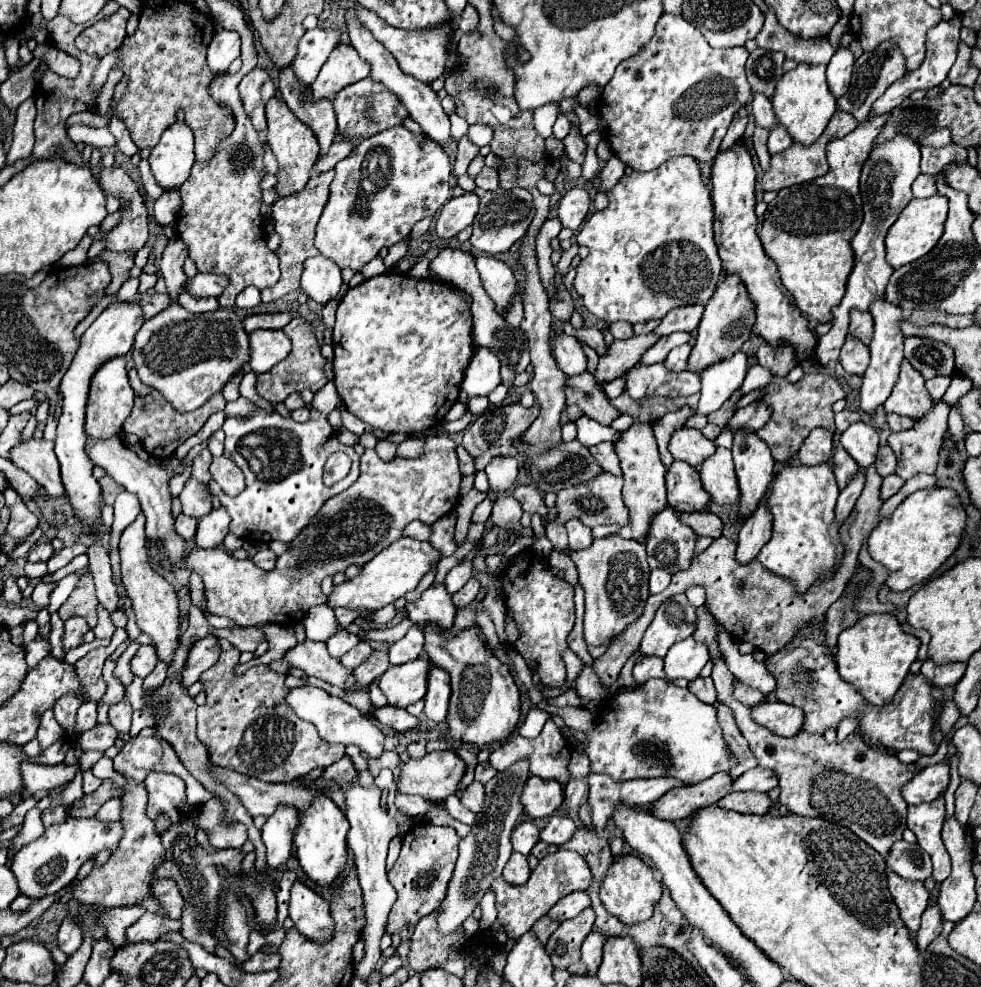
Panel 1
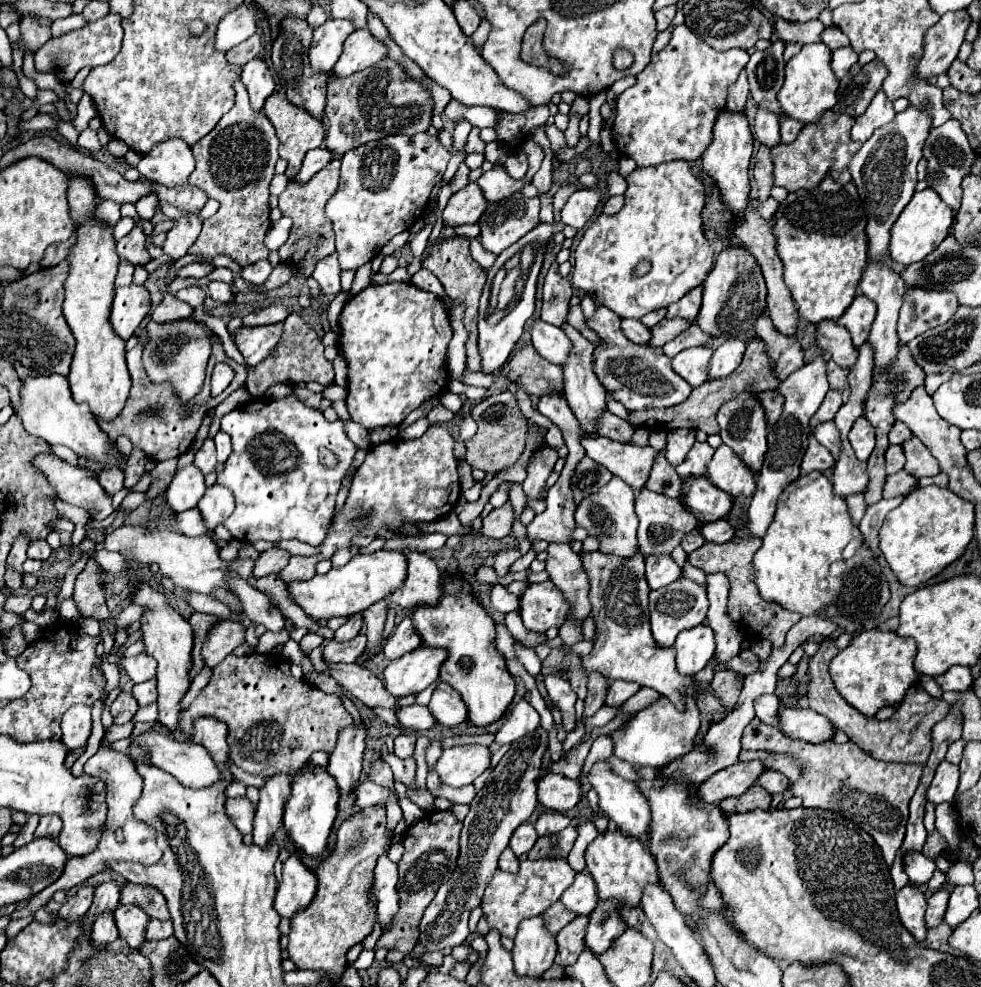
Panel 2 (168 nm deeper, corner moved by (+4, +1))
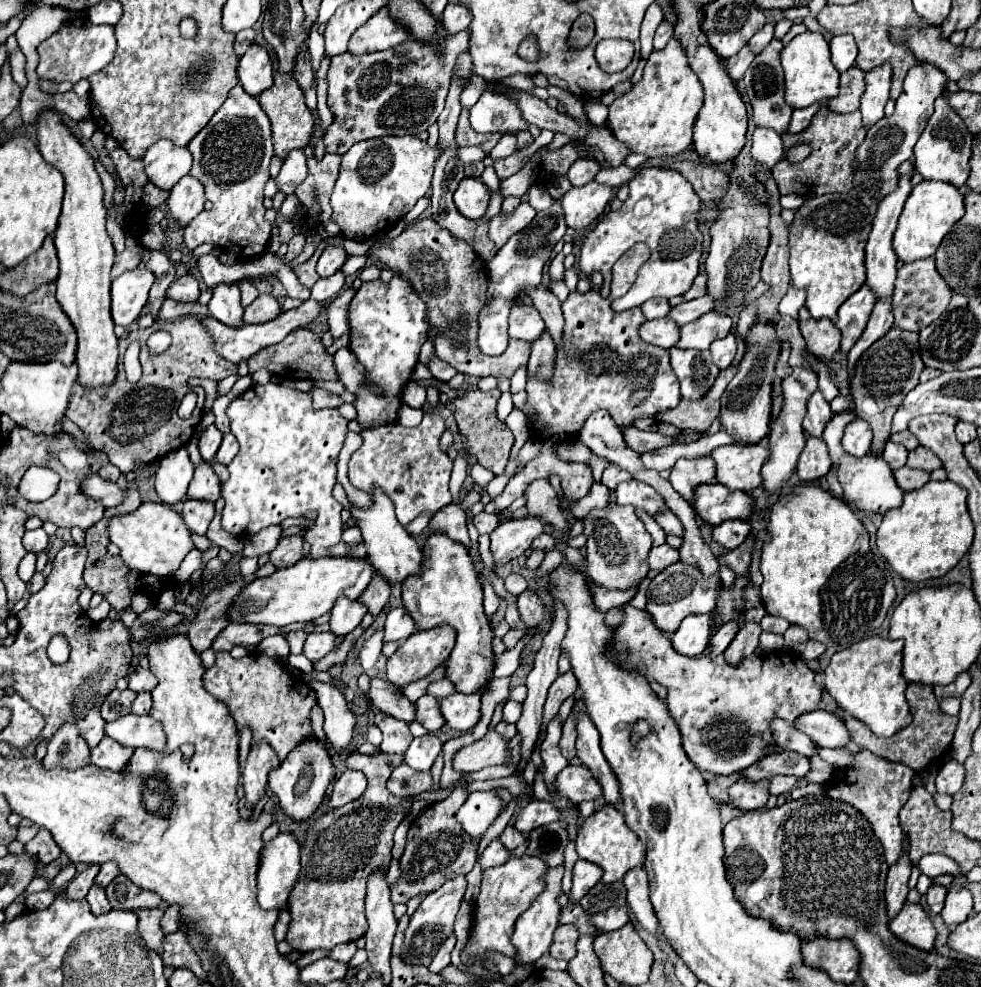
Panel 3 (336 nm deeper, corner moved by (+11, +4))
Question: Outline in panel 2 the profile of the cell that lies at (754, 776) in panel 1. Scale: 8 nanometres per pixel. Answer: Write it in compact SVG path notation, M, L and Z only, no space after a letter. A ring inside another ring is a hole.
M767 770L759 780L757 784L761 784L769 794L783 794L789 790L789 780L787 776L783 776L781 772L773 772L773 770Z

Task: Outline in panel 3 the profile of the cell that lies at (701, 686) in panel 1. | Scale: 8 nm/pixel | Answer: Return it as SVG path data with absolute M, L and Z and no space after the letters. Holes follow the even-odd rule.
M730 621L730 623L726 623L720 631L716 631L714 635L712 635L712 639L710 639L710 657L714 657L714 655L720 655L720 653L724 653L724 649L730 645L730 641L734 639L734 635L738 633L738 625L734 623L734 621Z

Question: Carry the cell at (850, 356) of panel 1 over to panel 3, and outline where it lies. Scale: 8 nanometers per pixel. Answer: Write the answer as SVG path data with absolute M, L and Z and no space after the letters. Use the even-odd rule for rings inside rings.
M800 309L800 331L806 339L806 349L814 353L818 359L832 361L834 355L840 351L840 337L842 333L830 319L812 319L808 309Z

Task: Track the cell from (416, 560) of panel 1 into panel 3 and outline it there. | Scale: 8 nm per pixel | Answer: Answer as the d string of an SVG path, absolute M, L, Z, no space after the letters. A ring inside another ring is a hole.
M304 557L296 565L278 569L266 579L254 579L242 589L230 607L230 621L238 623L266 623L284 627L296 621L314 621L328 613L338 597L358 599L372 581L374 567L368 557Z

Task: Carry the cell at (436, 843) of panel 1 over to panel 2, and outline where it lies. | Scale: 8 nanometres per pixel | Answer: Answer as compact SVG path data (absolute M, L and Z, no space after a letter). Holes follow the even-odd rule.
M433 810L413 824L405 834L405 854L399 862L399 912L393 920L393 930L387 930L375 948L393 948L401 952L411 952L419 938L419 922L423 910L435 898L441 882L447 882L457 868L459 858L459 832L461 822L453 816L451 810Z

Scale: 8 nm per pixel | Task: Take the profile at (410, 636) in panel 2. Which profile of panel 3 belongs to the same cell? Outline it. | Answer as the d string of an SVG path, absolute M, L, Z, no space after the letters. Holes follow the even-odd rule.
M398 607L398 609L392 609L386 617L386 625L384 625L384 643L390 643L390 641L406 641L412 633L416 631L414 627L414 621L410 619L410 615L406 613L404 607Z

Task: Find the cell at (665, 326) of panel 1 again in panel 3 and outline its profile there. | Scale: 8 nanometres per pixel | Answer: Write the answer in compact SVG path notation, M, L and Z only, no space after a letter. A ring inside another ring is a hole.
M700 273L700 275L694 279L690 291L686 291L686 295L674 297L674 299L670 299L668 303L674 307L674 305L678 305L678 303L682 303L682 301L692 301L692 299L698 299L698 297L704 297L704 295L706 295L706 273Z

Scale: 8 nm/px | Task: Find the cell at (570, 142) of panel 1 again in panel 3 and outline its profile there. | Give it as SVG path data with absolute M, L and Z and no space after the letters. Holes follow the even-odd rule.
M584 157L584 159L578 159L570 171L568 171L568 179L572 185L586 185L594 179L594 175L598 173L600 169L600 163L590 159L590 157Z

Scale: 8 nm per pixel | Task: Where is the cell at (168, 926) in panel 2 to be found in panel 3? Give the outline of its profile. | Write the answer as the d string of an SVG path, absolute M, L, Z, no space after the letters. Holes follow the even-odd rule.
M168 907L166 913L164 913L164 917L162 917L162 931L164 931L166 935L178 931L178 919L180 919L178 907Z

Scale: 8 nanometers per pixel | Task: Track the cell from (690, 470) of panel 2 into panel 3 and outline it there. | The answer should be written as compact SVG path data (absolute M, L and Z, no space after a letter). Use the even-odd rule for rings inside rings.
M678 459L678 463L672 469L670 483L672 487L688 501L692 501L692 493L700 483L714 483L716 467L714 459Z

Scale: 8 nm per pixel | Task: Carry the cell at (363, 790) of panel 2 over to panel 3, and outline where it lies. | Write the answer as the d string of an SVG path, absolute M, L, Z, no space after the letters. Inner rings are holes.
M346 769L334 783L334 791L330 795L332 807L342 807L354 799L360 799L366 791L366 777L360 771Z

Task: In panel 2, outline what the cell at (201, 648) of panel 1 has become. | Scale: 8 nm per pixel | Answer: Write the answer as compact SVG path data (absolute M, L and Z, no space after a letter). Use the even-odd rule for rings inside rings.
M233 620L221 622L213 634L209 634L209 642L205 642L205 664L217 666L225 656L229 656L237 646L245 644L245 626Z

